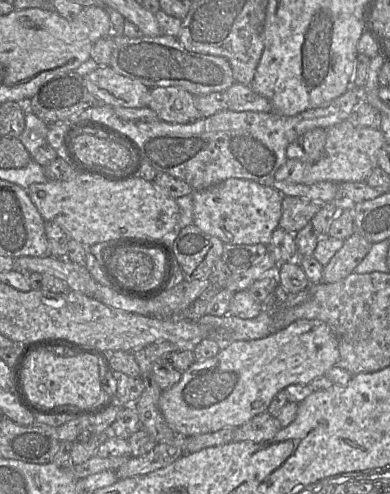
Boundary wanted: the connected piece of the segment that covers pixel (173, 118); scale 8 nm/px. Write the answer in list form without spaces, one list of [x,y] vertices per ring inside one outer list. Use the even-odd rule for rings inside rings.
[[[181,87],[150,89],[148,107],[164,122],[185,124],[202,118],[195,106],[195,96]]]

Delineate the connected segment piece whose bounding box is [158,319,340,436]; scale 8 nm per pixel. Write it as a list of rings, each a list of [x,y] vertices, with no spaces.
[[[299,319],[264,338],[224,344],[214,357],[195,361],[183,372],[177,384],[163,390],[158,406],[166,423],[176,435],[195,436],[225,427],[240,427],[253,417],[267,412],[272,399],[281,390],[292,384],[309,385],[314,379],[324,376],[336,366],[339,357],[338,340],[325,322]]]

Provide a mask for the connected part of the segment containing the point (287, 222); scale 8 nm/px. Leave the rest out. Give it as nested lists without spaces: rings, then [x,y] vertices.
[[[285,196],[281,203],[281,218],[278,227],[295,234],[309,223],[320,206],[306,198]]]

